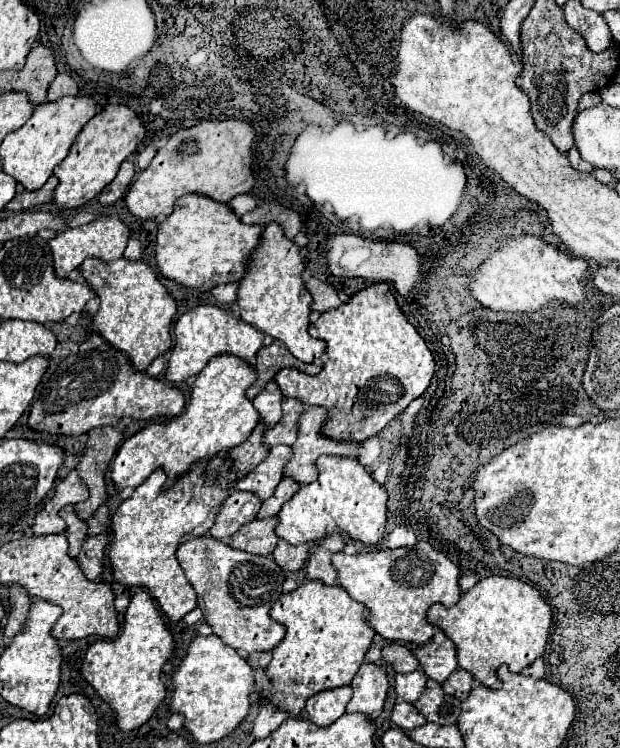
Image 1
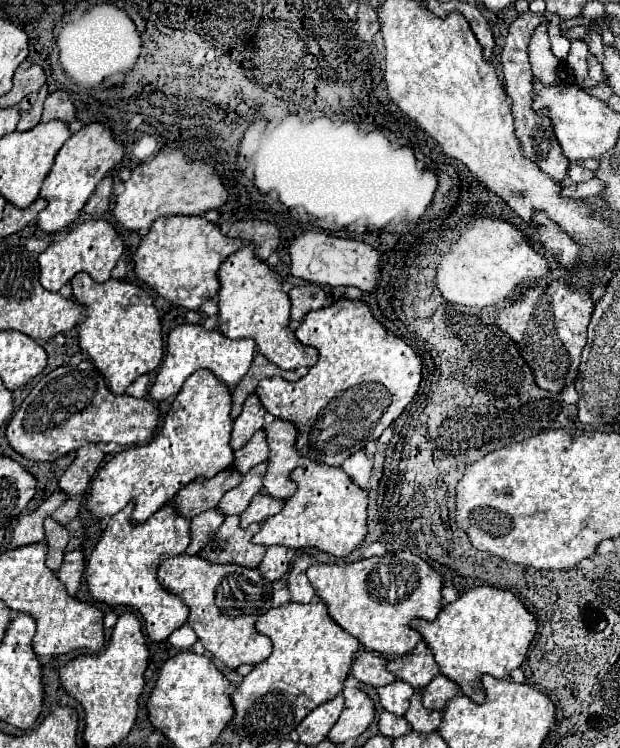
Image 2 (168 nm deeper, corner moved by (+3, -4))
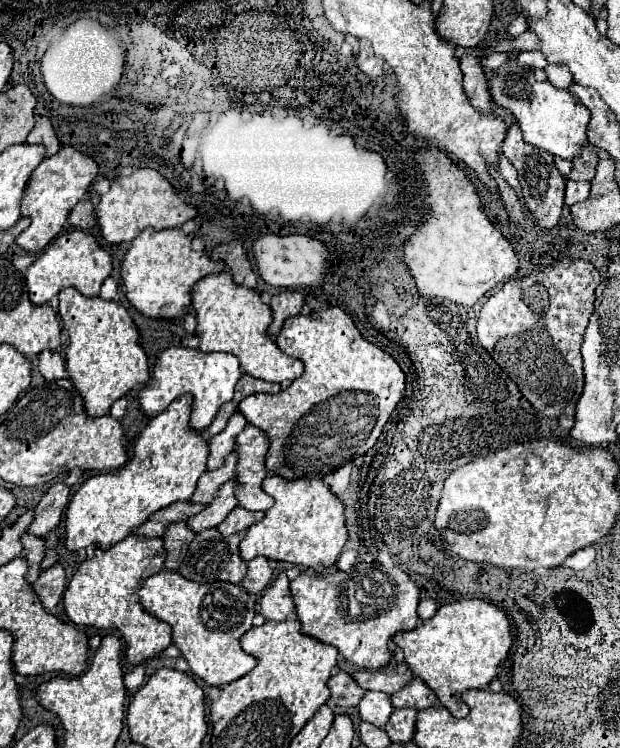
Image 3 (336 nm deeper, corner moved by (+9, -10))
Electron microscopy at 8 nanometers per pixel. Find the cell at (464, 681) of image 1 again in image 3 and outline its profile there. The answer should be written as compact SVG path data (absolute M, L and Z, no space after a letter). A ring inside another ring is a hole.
M412 678L404 688L400 688L396 694L390 696L390 702L394 708L414 708L424 710L434 706L438 700L434 692L418 678Z

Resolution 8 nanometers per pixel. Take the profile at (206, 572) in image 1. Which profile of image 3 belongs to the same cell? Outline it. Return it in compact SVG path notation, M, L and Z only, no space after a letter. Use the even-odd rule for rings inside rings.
M160 570L150 576L140 592L140 606L158 620L172 626L176 648L186 658L190 670L210 686L230 684L248 674L256 660L240 648L240 636L252 628L256 596L230 582L198 584L182 578L178 572Z

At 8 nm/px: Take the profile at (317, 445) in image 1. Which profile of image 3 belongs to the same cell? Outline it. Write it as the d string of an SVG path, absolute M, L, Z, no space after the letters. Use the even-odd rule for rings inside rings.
M246 426L238 436L236 436L236 448L234 452L238 454L238 464L236 464L236 482L238 486L234 488L238 506L246 510L262 510L266 512L274 500L264 494L262 490L262 480L268 476L264 468L264 456L268 450L268 438L264 432L260 432L254 426Z

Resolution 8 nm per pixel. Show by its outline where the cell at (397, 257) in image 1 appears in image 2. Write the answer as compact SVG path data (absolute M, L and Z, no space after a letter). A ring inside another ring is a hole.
M304 232L290 242L290 272L322 286L356 286L364 292L376 292L380 286L380 252L370 244L328 236L326 232Z

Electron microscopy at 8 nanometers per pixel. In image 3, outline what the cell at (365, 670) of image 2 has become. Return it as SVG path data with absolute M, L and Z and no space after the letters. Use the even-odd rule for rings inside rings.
M338 672L336 676L332 674L328 680L328 688L330 688L330 700L336 706L358 706L360 696L366 692L360 686L356 686L356 682L352 680L350 674L346 672Z

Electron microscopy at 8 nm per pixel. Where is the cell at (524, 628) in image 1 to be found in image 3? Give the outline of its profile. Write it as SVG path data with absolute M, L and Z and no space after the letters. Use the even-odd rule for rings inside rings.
M478 598L444 604L438 612L410 632L398 632L392 642L402 648L404 662L416 678L432 688L438 702L454 718L468 716L468 706L458 698L468 688L488 688L498 666L512 646L510 624L500 608Z

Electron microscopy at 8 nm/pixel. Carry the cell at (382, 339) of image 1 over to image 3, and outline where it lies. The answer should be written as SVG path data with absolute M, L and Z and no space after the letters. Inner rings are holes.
M326 308L308 316L288 318L276 336L276 344L288 356L304 362L304 374L278 394L252 394L246 396L238 406L238 412L268 436L270 446L266 454L266 470L286 480L324 478L328 472L352 462L356 456L364 456L376 444L386 420L404 396L404 372L396 360L378 346L364 340L352 318L340 308Z

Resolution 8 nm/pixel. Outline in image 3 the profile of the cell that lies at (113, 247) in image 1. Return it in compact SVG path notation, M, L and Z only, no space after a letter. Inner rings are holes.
M74 230L68 234L58 236L34 262L32 266L26 270L24 278L26 278L26 286L28 286L28 296L32 304L46 304L50 298L54 298L62 288L76 288L78 292L82 292L84 296L92 298L98 296L102 282L110 276L112 272L112 256L98 246L96 238L82 232L82 230Z

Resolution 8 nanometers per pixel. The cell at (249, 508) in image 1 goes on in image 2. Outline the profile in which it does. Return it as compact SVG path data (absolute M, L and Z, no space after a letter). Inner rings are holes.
M212 508L212 510L206 510L198 516L194 516L192 518L192 542L186 550L186 554L198 554L202 550L202 544L206 544L206 540L210 540L210 536L220 528L224 518L226 516L218 508Z

